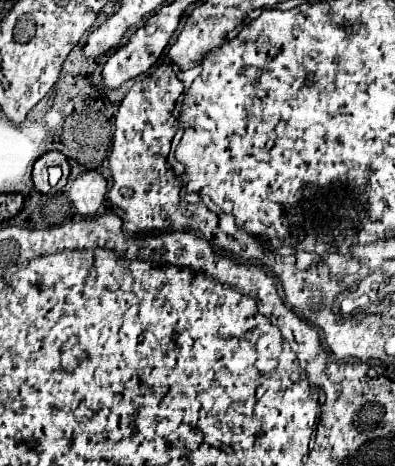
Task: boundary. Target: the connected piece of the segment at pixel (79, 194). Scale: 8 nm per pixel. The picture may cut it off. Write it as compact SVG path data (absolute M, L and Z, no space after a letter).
M96 170L82 172L72 182L70 200L74 202L76 210L82 216L94 216L96 210L100 208L100 204L104 202L106 186L108 186L108 182L106 182L106 178L100 172L96 172Z

